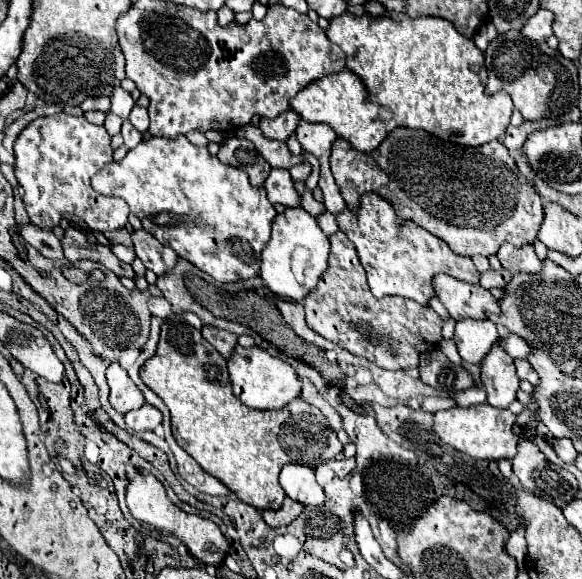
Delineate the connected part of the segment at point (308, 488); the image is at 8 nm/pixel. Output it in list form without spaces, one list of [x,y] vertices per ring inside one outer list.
[[[285,465],[279,473],[279,483],[291,499],[303,505],[323,505],[325,501],[323,489],[315,481],[313,469],[305,465]]]

